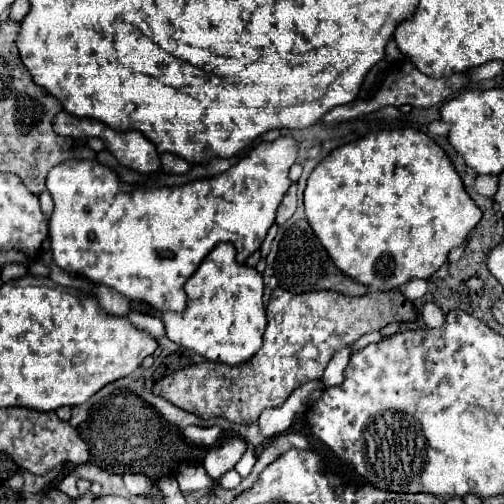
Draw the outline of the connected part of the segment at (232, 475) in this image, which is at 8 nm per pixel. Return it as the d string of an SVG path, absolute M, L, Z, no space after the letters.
M229 470L229 472L225 472L225 474L217 480L217 486L225 488L225 490L231 490L231 488L237 488L239 482L241 482L241 476L239 476L235 470Z

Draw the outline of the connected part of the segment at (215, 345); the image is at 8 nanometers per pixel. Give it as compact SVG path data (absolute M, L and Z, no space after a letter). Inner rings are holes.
M225 242L201 262L199 270L185 282L187 308L181 312L163 312L165 334L179 346L195 350L205 360L237 366L247 362L259 348L267 326L263 308L263 278L255 268L235 262L235 248Z

